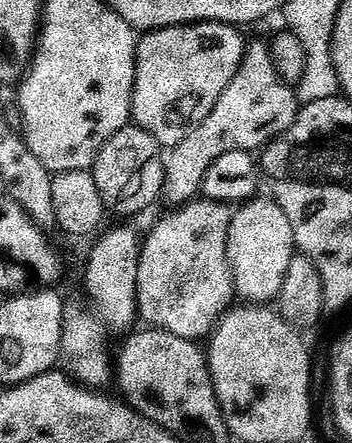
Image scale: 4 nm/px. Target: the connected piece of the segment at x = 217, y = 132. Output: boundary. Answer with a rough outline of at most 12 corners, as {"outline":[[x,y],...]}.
{"outline":[[251,41],[236,76],[165,155],[174,204],[208,168],[285,134],[300,101],[269,45]]}

